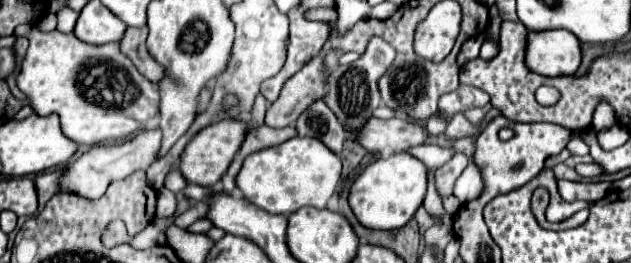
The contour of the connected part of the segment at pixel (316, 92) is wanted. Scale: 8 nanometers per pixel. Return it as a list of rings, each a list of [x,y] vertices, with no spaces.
[[[322,55],[314,57],[300,69],[290,81],[286,81],[280,97],[276,103],[272,103],[266,111],[266,125],[268,127],[286,127],[292,125],[298,115],[314,101],[322,99],[324,79],[328,77],[328,71],[322,67]]]

